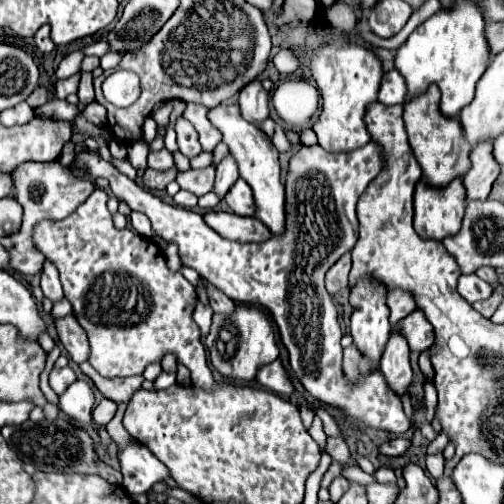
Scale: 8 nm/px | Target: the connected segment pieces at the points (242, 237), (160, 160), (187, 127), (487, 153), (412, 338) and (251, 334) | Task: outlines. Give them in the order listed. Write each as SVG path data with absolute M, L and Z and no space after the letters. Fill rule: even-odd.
M208 211L204 213L204 221L224 239L234 239L238 243L262 243L268 241L272 237L270 229L266 229L266 225L262 225L262 221L258 221L256 217L240 217L234 213L216 213L216 211Z
M162 148L160 151L150 151L148 155L148 167L150 169L158 169L158 171L172 169L174 167L172 153L166 148Z
M178 117L174 129L176 129L176 137L178 137L178 149L186 157L194 157L194 155L202 153L202 147L198 143L198 133L196 133L196 129L192 127L192 123L188 119Z
M490 141L478 143L470 153L470 161L472 169L462 179L466 189L466 199L484 201L492 189L492 183L500 173L500 165L494 163L492 143Z
M420 309L404 317L400 321L400 329L402 329L402 335L408 339L408 345L412 351L422 353L430 349L434 343L434 327L430 325L430 321L424 317Z
M236 305L232 315L216 313L204 343L210 351L212 365L222 373L222 377L230 381L252 381L256 371L268 361L274 361L280 353L270 317L262 309L250 305Z

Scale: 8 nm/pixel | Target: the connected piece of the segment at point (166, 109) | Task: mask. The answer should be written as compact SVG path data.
M172 101L170 103L162 103L162 105L156 105L152 117L154 117L154 121L158 125L166 125L168 123L168 117L170 117L170 111L172 111Z

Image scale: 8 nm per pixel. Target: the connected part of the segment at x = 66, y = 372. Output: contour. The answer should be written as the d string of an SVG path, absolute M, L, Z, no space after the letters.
M52 367L50 371L50 387L60 395L68 389L68 385L72 385L76 381L76 373L70 367Z

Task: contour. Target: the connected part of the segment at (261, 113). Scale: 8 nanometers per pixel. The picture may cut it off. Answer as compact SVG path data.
M258 79L250 81L242 91L240 91L240 111L242 117L254 125L260 125L264 119L268 119L268 103L270 103L270 93L264 91Z

